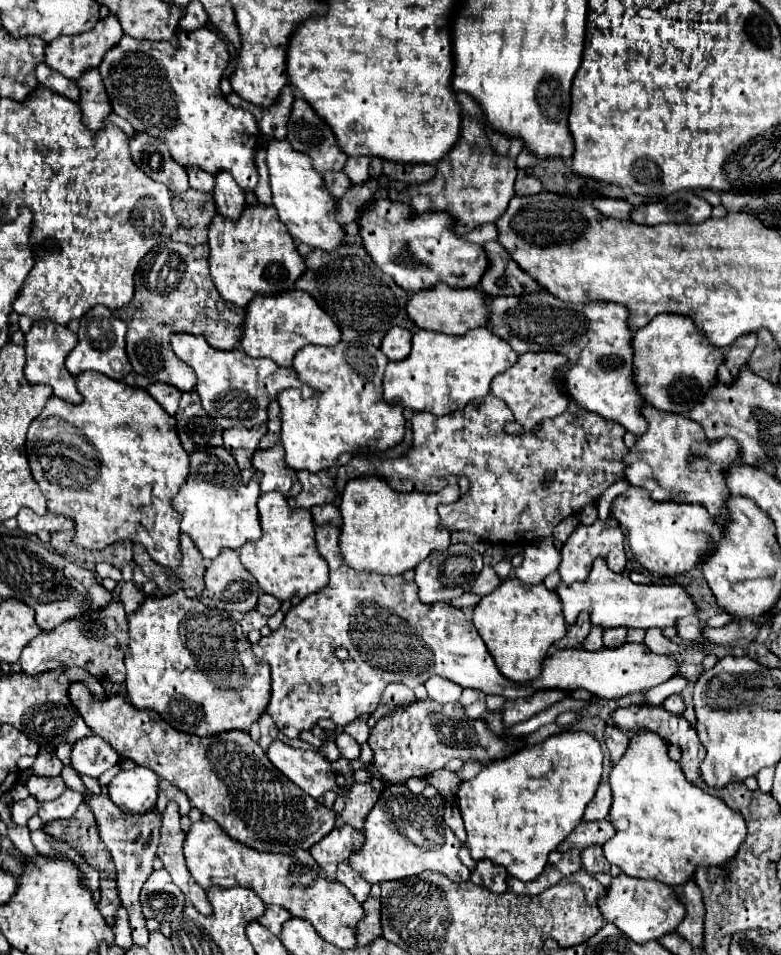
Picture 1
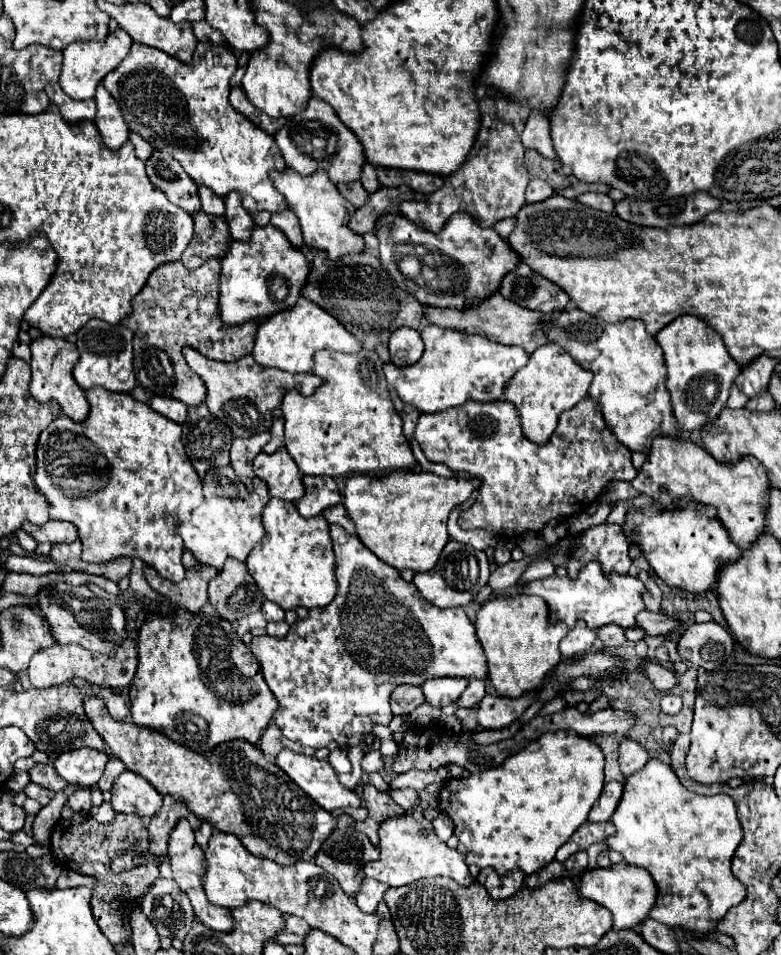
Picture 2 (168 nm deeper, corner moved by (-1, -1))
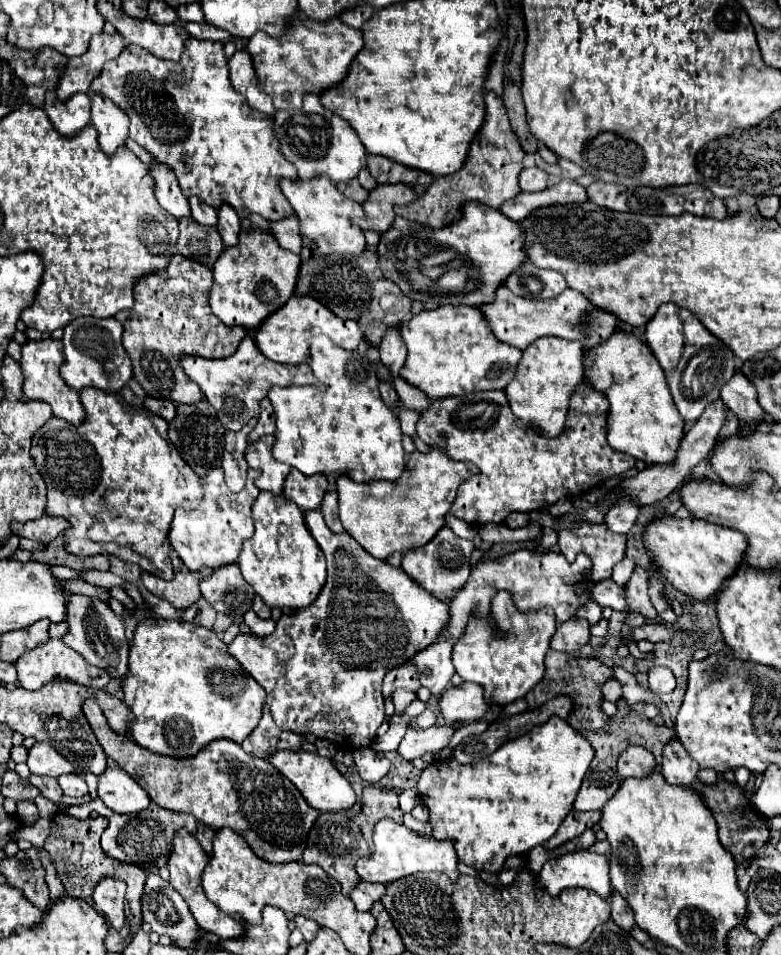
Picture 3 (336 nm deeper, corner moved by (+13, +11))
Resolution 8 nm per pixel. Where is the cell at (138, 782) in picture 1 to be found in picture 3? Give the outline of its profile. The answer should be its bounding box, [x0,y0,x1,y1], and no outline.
[98,765,150,813]

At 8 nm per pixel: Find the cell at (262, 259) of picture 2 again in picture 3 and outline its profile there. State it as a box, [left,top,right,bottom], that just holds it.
[210,231,300,331]

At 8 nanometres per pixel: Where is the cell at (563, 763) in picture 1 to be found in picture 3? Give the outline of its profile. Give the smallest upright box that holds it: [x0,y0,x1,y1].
[418,717,594,873]

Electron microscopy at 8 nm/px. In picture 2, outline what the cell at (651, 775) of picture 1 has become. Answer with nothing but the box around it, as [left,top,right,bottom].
[606,759,744,935]

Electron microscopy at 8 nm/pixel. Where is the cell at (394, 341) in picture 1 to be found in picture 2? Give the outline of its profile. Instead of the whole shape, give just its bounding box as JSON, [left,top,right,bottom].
[390,327,424,365]

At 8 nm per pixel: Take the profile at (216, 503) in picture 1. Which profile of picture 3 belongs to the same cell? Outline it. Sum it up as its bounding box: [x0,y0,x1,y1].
[170,469,260,571]

